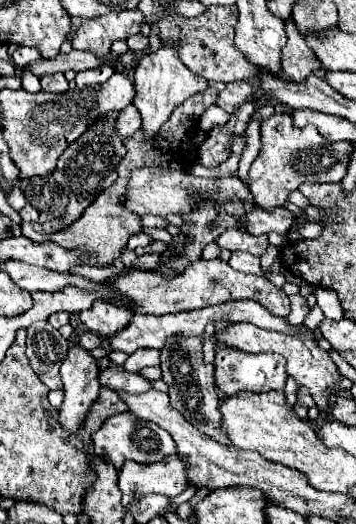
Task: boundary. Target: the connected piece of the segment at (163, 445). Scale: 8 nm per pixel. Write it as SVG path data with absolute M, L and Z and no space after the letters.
M130 411L118 413L106 419L102 427L94 433L94 447L96 447L96 455L114 463L116 469L120 469L122 463L128 459L136 463L154 463L154 461L164 459L166 455L174 455L174 441L170 433L152 421L130 415Z

